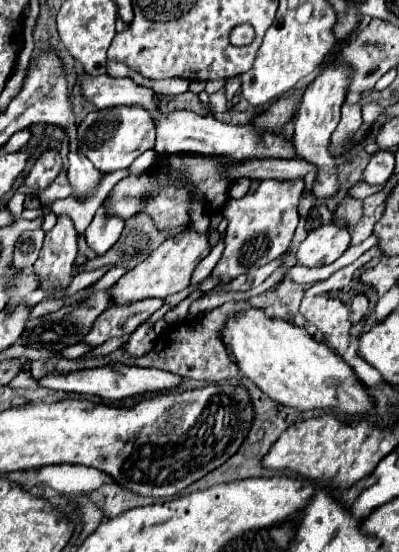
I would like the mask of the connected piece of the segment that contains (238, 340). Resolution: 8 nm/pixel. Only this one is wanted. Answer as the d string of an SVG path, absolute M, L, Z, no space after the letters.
M251 309L227 319L221 339L237 367L279 405L305 411L331 411L349 417L367 415L375 401L359 381L353 367L327 345L315 341L303 327L283 319L265 317L263 309Z

